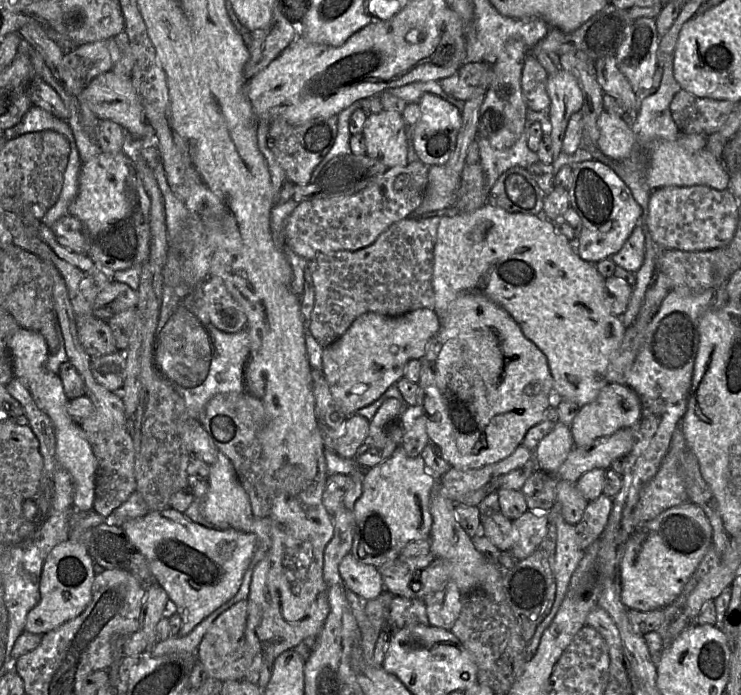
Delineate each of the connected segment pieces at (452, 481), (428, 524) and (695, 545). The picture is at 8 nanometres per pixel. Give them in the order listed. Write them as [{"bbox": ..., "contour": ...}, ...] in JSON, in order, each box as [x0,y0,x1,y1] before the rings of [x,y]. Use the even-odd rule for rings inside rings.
[{"bbox":[439,444,535,504],"contour":[[[521,444],[508,458],[487,464],[476,469],[451,468],[441,478],[439,484],[445,495],[455,504],[496,477],[504,477],[510,472],[523,467],[535,458],[535,452]]]},{"bbox":[353,445,436,568],"contour":[[[401,445],[383,463],[365,470],[362,494],[354,507],[353,556],[379,568],[396,559],[409,542],[429,539],[433,524],[430,502],[436,483],[421,456],[409,457]]]},{"bbox":[619,502,713,611],"contour":[[[686,502],[671,507],[637,527],[624,546],[619,567],[620,599],[628,608],[651,611],[673,603],[713,546],[713,530],[705,512]]]}]

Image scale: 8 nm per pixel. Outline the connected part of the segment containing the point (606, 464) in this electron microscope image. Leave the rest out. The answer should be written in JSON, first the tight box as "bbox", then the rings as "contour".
{"bbox":[557,428,634,483],"contour":[[[630,428],[599,438],[584,447],[575,447],[557,472],[557,479],[576,483],[584,474],[594,470],[611,468],[612,462],[627,456],[634,447]]]}

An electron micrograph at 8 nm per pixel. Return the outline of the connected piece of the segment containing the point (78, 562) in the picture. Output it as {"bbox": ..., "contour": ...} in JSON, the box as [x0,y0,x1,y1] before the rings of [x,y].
{"bbox":[25,513,103,634],"contour":[[[99,513],[75,514],[69,527],[69,538],[56,545],[47,556],[40,578],[40,601],[26,618],[25,632],[46,634],[80,615],[92,599],[92,585],[103,568],[87,552],[90,530],[103,520]]]}

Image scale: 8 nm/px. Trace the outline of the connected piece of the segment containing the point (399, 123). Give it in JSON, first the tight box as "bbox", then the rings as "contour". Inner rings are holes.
{"bbox":[363,110,409,168],"contour":[[[382,110],[380,113],[369,115],[366,118],[363,136],[366,143],[366,154],[380,160],[388,168],[406,166],[408,164],[409,140],[408,127],[402,113]]]}

